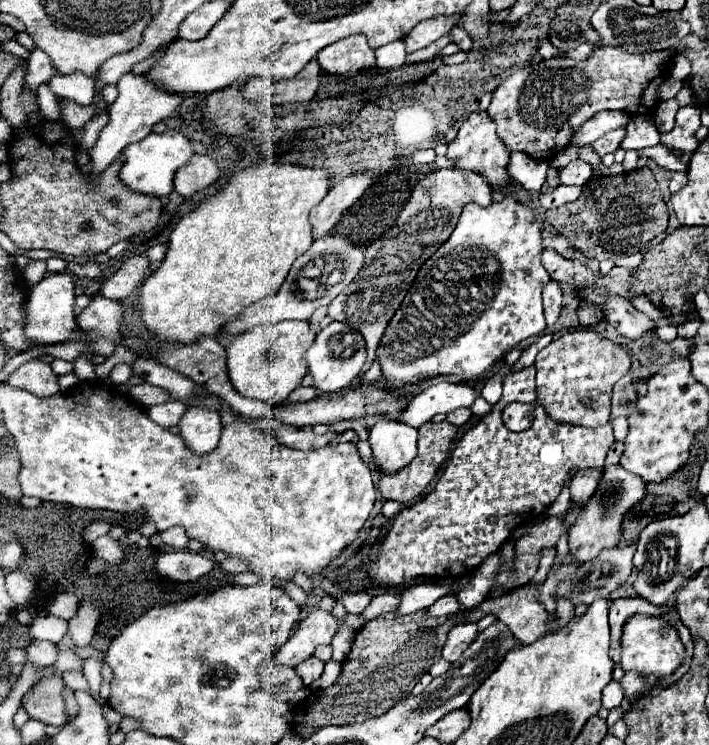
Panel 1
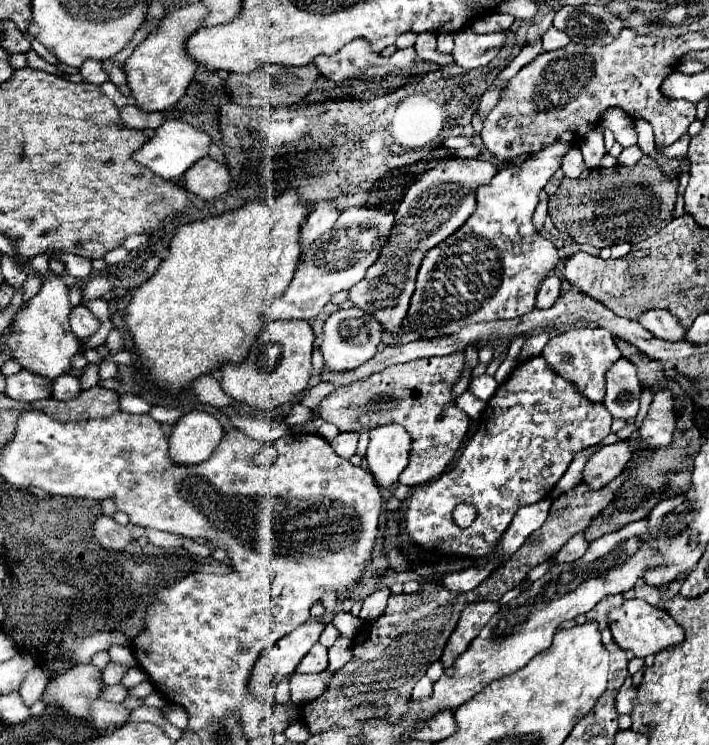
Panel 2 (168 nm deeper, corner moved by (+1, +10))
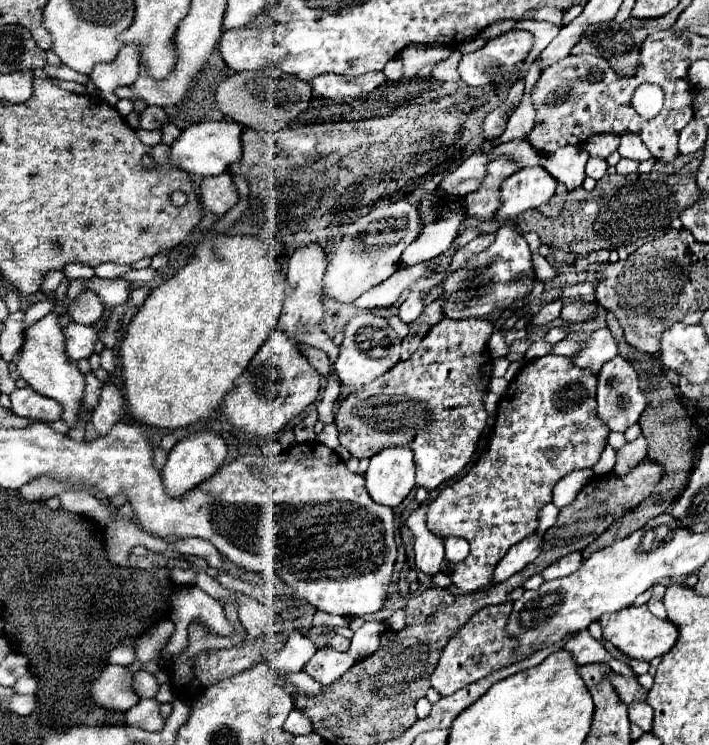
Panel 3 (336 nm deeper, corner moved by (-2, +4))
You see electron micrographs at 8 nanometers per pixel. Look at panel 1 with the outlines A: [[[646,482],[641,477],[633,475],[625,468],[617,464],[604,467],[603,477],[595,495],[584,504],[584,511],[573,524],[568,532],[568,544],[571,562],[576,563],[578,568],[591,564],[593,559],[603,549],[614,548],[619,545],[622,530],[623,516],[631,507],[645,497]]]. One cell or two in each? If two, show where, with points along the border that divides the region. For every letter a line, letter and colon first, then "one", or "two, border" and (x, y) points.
A: one

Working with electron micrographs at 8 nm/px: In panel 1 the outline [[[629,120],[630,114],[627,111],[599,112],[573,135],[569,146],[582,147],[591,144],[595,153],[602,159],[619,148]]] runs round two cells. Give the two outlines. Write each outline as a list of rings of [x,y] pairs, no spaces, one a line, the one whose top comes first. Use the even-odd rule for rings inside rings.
[[[602,111],[592,116],[588,123],[584,123],[580,131],[572,137],[569,146],[582,147],[587,144],[593,145],[594,140],[601,138],[607,132],[626,128],[630,114],[627,111]]]
[[[624,128],[612,130],[607,132],[604,136],[601,136],[601,138],[594,140],[592,148],[602,159],[606,154],[615,153],[617,148],[619,148],[621,140],[623,140],[623,137],[625,137]]]

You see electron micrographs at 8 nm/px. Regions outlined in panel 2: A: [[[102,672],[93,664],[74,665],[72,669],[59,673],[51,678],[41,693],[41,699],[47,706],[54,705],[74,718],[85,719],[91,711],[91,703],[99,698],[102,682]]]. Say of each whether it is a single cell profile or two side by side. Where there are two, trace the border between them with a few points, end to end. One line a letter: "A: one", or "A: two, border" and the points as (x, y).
A: one

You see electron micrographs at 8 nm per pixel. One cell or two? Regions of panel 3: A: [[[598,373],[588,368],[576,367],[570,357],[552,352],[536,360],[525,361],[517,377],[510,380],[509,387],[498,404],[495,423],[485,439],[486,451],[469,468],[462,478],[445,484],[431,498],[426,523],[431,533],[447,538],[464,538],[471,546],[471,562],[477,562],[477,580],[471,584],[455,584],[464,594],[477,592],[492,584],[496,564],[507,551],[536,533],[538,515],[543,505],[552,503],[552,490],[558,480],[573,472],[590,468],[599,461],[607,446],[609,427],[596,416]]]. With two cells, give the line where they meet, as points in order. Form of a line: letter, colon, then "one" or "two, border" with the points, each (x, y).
A: one

